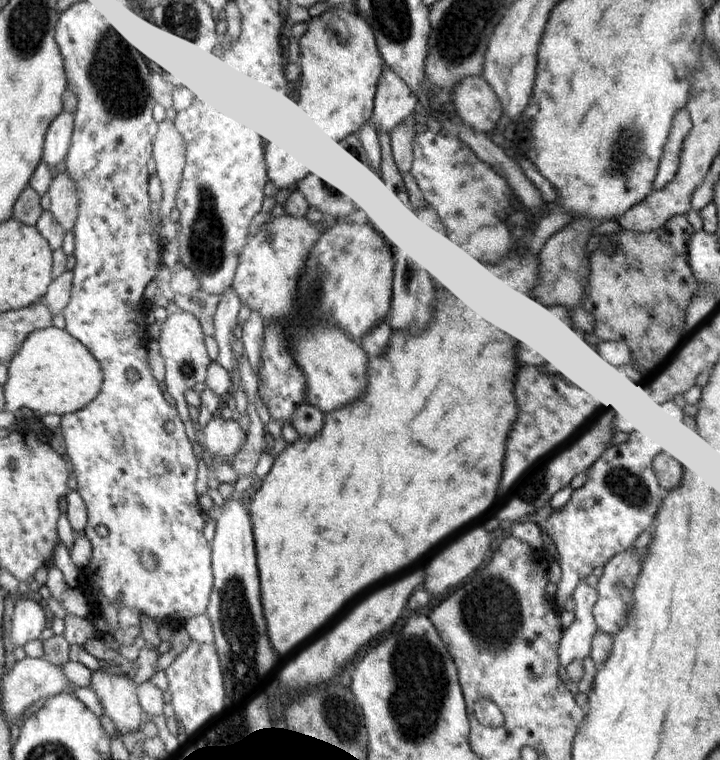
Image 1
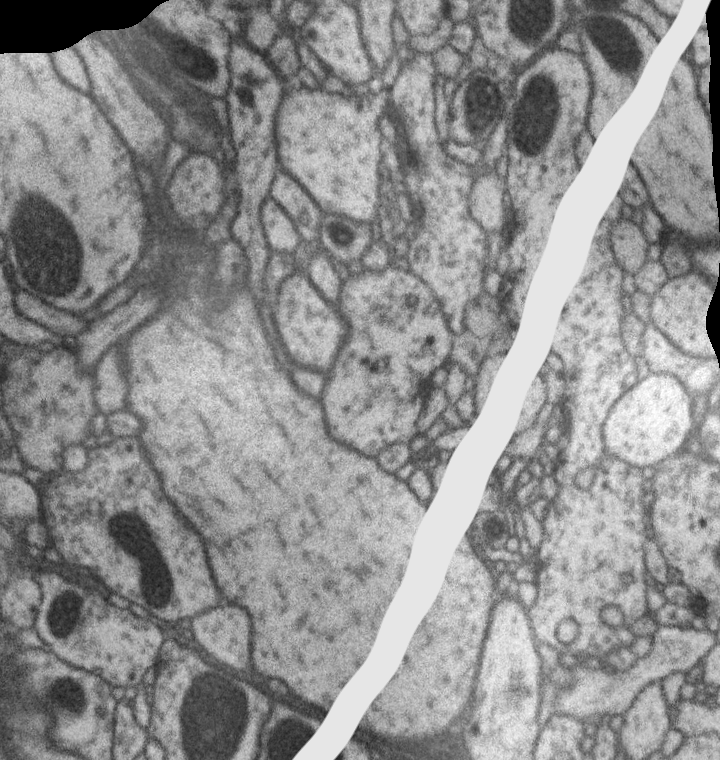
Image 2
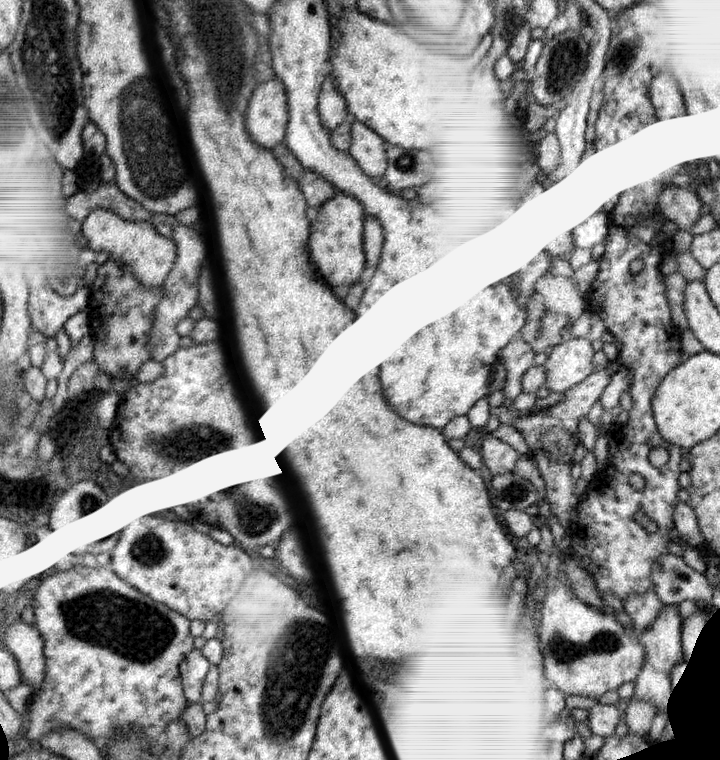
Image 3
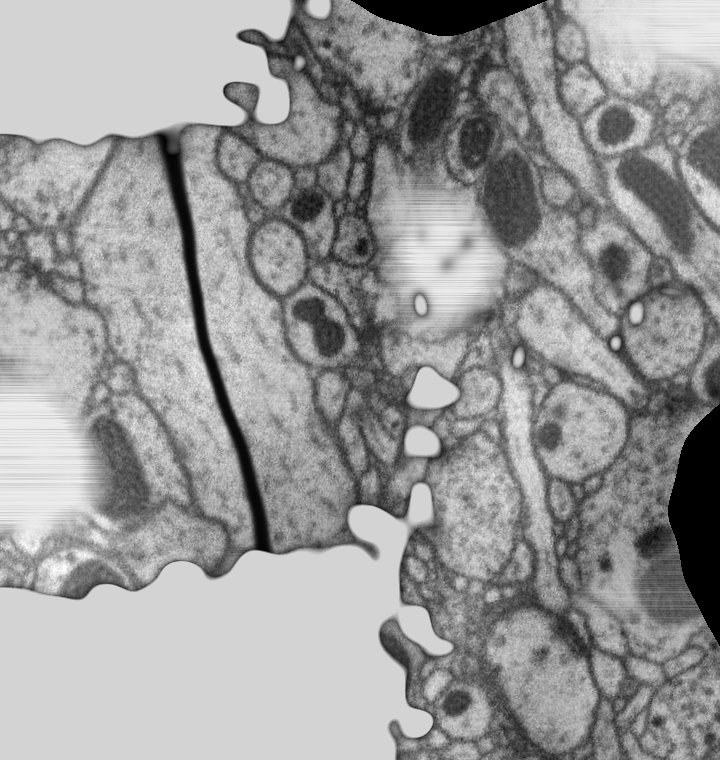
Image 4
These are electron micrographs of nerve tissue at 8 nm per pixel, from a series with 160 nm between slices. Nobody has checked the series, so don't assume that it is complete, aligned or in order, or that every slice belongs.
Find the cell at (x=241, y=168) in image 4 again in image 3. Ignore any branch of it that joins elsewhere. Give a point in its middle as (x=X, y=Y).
(x=266, y=124)

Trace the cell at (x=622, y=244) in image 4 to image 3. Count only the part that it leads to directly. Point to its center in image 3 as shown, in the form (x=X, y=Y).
(x=708, y=248)

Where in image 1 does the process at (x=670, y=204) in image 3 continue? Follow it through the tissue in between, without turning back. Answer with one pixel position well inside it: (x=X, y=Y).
(x=64, y=203)

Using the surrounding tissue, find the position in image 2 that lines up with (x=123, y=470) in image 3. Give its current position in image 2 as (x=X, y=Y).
(x=53, y=562)

